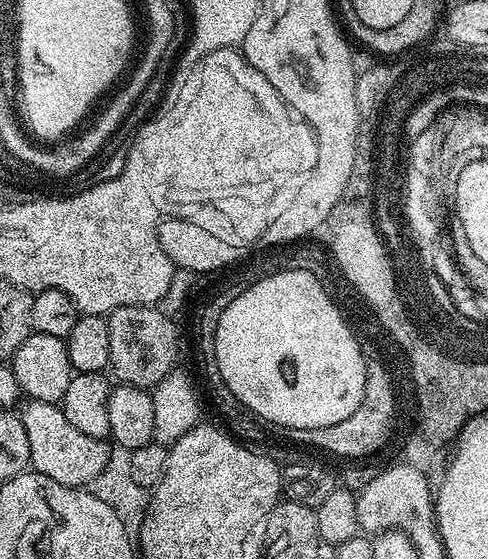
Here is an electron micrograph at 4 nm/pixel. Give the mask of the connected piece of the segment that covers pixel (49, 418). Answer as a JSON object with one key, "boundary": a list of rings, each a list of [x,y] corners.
{"boundary":[[[28,399],[19,410],[21,425],[28,436],[32,469],[65,487],[84,489],[99,477],[108,463],[112,447],[106,439],[88,436],[74,428],[60,405]]]}

